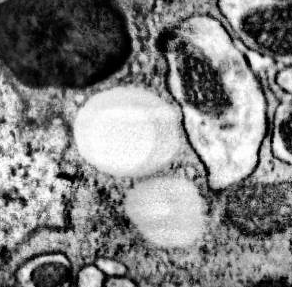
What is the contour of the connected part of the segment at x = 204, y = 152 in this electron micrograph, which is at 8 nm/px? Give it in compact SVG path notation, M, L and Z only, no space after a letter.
M190 16L172 26L166 38L162 40L162 54L168 62L168 74L166 74L168 92L182 106L184 130L188 134L192 148L208 168L210 188L224 190L232 184L242 182L256 168L258 148L268 130L266 96L262 88L254 88L254 72L248 70L246 58L238 56L238 48L232 46L232 40L230 36L226 36L222 24L218 24L208 16Z

